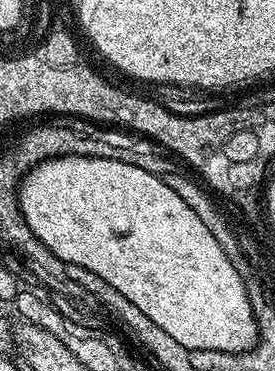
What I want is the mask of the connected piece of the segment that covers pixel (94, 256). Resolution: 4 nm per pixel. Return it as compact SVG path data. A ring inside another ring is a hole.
M63 155L59 158L47 159L28 171L19 185L18 196L21 213L29 225L29 229L58 262L72 263L81 266L82 269L97 273L97 277L101 277L109 285L113 285L113 288L117 289L122 296L133 301L133 304L137 305L137 309L141 309L142 313L145 313L145 317L149 317L154 324L161 325L165 332L169 333L169 336L187 347L188 351L221 350L225 353L237 354L252 350L259 342L259 326L255 320L255 311L251 308L242 277L237 273L237 269L233 269L233 261L225 255L225 249L221 249L217 237L213 237L211 226L205 221L201 221L201 217L197 217L194 207L185 205L185 201L181 201L181 197L167 184L166 178L146 172L145 169L139 169L135 165L123 164L121 159Z

